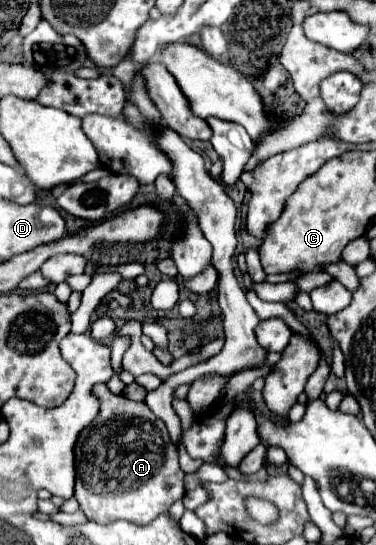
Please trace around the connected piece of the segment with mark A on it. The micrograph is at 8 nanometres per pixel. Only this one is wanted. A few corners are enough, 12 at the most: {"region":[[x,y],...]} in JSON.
{"region":[[92,393],[98,423],[142,423],[142,443],[76,469],[96,523],[148,525],[184,497],[178,451],[146,403]]}

